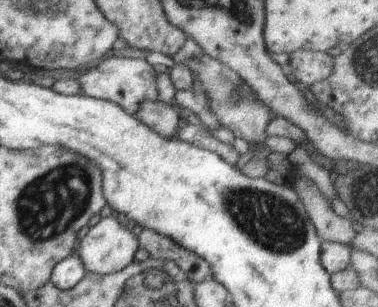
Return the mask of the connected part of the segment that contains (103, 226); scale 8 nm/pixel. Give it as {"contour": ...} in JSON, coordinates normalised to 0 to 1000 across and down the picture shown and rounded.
{"contour":[[[307,707],[267,710],[201,801],[222,873],[238,889],[288,896],[354,850],[368,779],[344,739],[320,736]]]}

